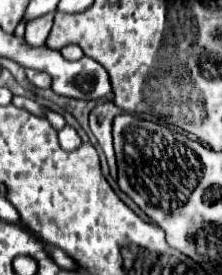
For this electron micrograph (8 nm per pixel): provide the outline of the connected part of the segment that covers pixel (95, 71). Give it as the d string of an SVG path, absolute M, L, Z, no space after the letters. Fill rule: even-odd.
M61 55L61 71L45 71L51 75L51 89L71 99L101 99L111 93L109 75L89 57L67 61Z

